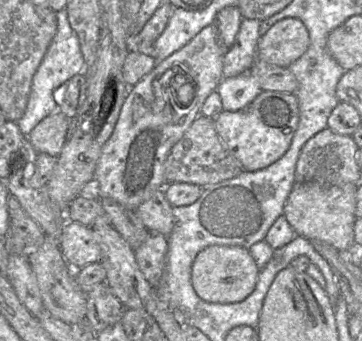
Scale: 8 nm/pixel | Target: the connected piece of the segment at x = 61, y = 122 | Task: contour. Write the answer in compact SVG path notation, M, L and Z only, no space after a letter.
M59 110L42 119L25 139L37 153L57 158L67 138L69 119Z

